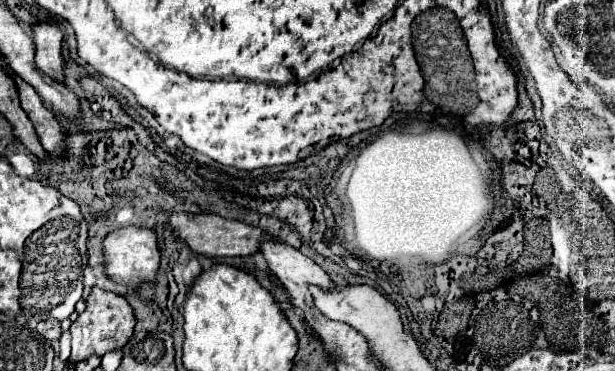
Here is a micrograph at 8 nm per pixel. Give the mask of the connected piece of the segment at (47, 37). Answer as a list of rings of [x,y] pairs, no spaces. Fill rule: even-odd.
[[[34,25],[36,65],[52,79],[64,83],[64,59],[62,59],[62,33],[54,25]]]

